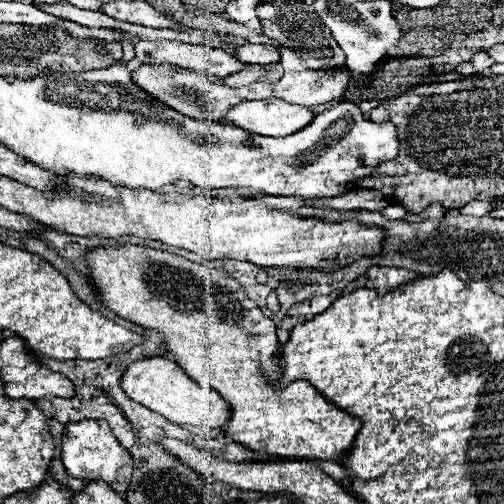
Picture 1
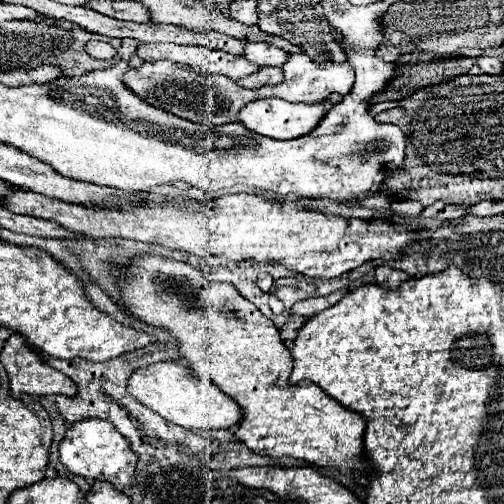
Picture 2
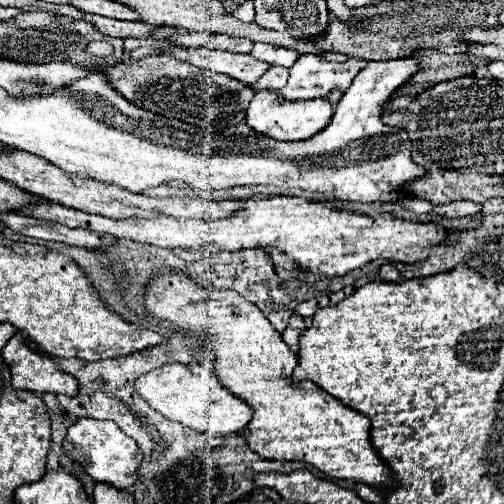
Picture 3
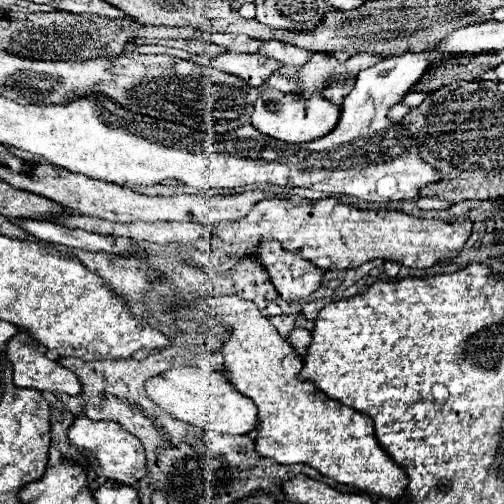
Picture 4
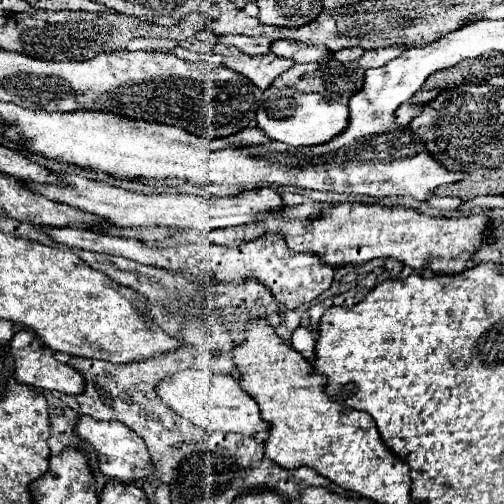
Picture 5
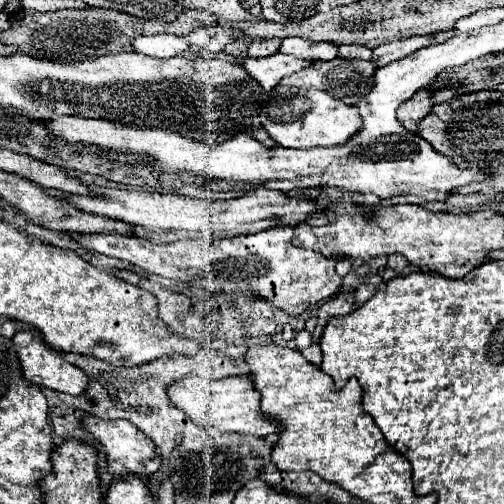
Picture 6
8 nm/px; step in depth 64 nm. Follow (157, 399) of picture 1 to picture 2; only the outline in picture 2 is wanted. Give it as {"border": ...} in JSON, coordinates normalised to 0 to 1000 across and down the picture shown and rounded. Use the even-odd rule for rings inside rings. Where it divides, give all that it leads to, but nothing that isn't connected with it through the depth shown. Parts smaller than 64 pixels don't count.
{"border":[[[345,714],[310,718],[290,730],[266,734],[254,750],[254,778],[262,778],[262,786],[274,798],[282,798],[286,806],[306,813],[333,837],[353,841],[373,853],[377,849],[385,849],[385,853],[444,849],[448,853],[448,849],[468,845],[480,829],[472,802],[460,790],[452,790],[448,782],[440,782],[437,770],[429,770],[429,762],[421,762],[421,754],[385,750],[361,718],[345,718]]]}

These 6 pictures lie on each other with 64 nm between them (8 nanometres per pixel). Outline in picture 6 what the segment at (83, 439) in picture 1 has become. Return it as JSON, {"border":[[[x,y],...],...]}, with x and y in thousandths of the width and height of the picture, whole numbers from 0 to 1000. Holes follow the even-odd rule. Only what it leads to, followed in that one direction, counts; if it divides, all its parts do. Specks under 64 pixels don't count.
{"border":[[[171,825],[163,833],[163,849],[167,857],[183,861],[183,869],[190,869],[206,893],[210,893],[210,933],[226,944],[298,944],[317,929],[317,909],[310,905],[302,877],[290,873],[290,865],[254,833],[198,833],[190,825]]]}

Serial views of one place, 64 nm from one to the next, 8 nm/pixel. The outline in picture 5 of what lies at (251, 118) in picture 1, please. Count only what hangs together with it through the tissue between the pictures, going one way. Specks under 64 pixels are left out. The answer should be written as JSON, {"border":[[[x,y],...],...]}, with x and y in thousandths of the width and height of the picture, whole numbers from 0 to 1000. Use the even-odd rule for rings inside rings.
{"border":[[[536,171],[532,214],[516,210],[508,218],[508,242],[512,254],[524,258],[540,278],[563,282],[571,290],[623,290],[651,282],[667,262],[683,258],[683,246],[690,242],[690,214],[639,187],[599,187],[579,175],[552,179]]]}

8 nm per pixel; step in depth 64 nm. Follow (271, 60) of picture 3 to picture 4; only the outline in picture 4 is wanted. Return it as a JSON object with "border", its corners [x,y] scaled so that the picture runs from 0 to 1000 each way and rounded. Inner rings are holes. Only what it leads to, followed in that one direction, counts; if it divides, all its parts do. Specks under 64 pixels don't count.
{"border":[[[548,79],[524,83],[516,91],[512,107],[528,111],[528,115],[544,115],[544,119],[552,119],[563,131],[595,131],[595,127],[603,127],[603,119],[611,119],[611,111],[619,111],[619,103],[611,103],[611,99],[583,95],[583,91],[548,83]]]}

